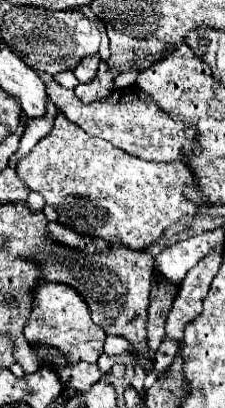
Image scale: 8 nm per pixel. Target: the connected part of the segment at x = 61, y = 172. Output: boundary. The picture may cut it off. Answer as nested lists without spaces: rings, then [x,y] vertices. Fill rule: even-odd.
[[[62,114],[56,116],[52,132],[46,138],[42,138],[28,156],[16,162],[16,172],[30,190],[40,192],[44,196],[46,204],[50,204],[58,212],[58,220],[64,226],[70,226],[72,230],[86,236],[104,238],[106,242],[120,242],[132,250],[148,248],[176,220],[180,220],[182,216],[198,214],[198,206],[186,200],[182,194],[184,184],[192,182],[192,174],[182,162],[156,164],[140,160],[112,146],[106,140],[88,136],[80,126],[68,122]]]

